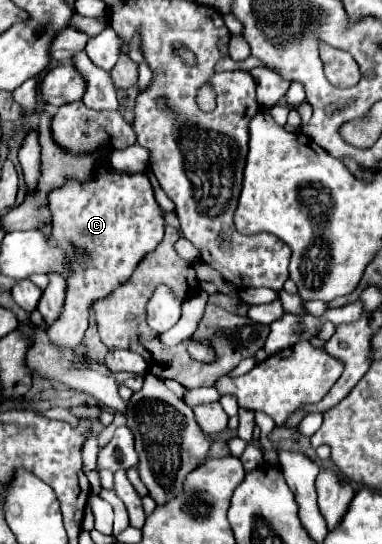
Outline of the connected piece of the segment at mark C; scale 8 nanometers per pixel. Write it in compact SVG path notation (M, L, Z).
M99 167L95 177L87 183L69 181L53 191L49 195L49 207L53 213L53 237L63 243L63 247L75 243L87 255L87 265L67 279L69 287L63 315L47 329L51 343L61 349L75 349L87 331L91 303L107 297L131 277L139 259L151 253L163 239L165 223L145 173L119 175L105 167Z

